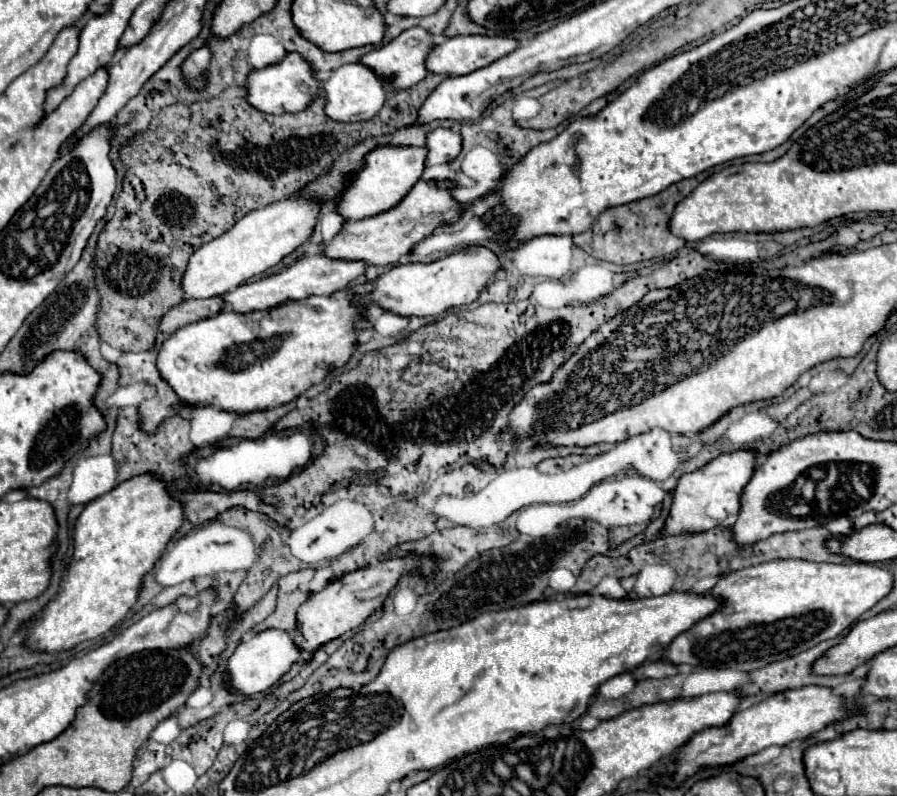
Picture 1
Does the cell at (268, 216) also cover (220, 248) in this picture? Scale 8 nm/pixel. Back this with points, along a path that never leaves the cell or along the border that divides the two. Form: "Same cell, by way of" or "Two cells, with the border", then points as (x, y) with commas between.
Same cell, by way of (244, 227)

